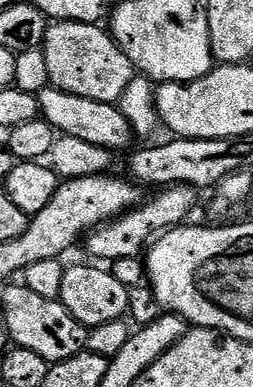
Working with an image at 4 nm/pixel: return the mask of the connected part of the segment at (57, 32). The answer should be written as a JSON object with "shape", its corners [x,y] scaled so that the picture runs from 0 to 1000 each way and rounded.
{"shape":[[[206,54],[190,65],[162,127],[178,145],[178,176],[194,176],[202,222],[289,248],[336,248],[336,258],[466,266],[494,227],[510,227],[542,196],[510,145],[494,145],[455,101],[391,62]]]}

